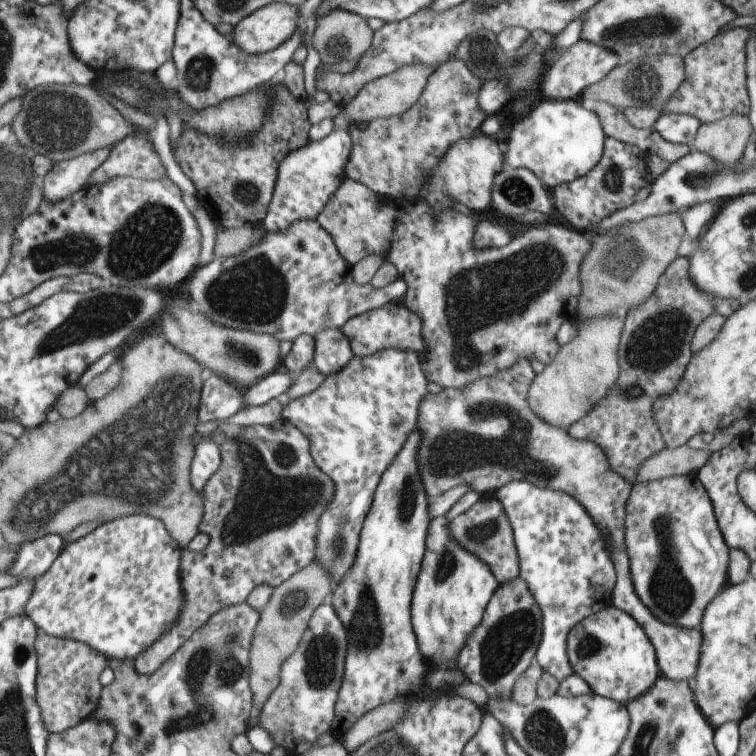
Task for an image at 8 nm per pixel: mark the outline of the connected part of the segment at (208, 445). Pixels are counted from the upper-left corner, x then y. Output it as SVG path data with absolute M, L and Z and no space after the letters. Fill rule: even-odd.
M208 437L195 445L193 466L190 467L190 485L196 493L205 486L206 480L217 470L220 463L218 445Z

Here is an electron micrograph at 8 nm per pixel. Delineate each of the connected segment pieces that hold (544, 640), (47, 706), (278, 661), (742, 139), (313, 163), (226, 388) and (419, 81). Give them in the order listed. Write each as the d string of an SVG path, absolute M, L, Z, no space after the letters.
M519 479L503 484L492 492L492 497L502 505L506 519L513 529L514 544L517 546L518 577L526 584L535 604L541 609L541 639L534 654L534 662L556 679L565 679L572 673L565 647L569 630L586 616L602 611L612 604L610 596L616 574L606 552L608 539L600 534L585 506L568 494L537 488L536 484Z
M43 633L36 640L36 651L39 662L36 699L49 732L65 732L93 716L101 702L104 688L99 685L99 676L107 668L108 658L90 644Z
M317 560L294 572L285 582L273 588L266 605L259 611L257 626L249 648L249 685L253 703L248 712L250 726L257 725L258 716L267 697L278 685L280 666L297 648L303 631L307 628L315 608L327 602L336 584L331 572L324 569Z
M731 113L722 119L701 123L690 147L714 158L720 172L739 162L750 134L748 115Z
M335 129L327 136L318 141L311 141L302 147L296 148L295 152L289 151L282 159L283 164L278 164L279 180L275 179L275 196L271 195L267 216L263 217L261 226L267 231L282 231L290 227L299 219L314 219L319 211L333 198L334 192L341 186L345 178L346 160L350 158L353 144L346 130Z
M208 374L203 381L199 397L198 417L200 422L219 422L243 410L242 396L237 387L223 377Z
M413 63L401 66L389 74L375 78L363 84L357 94L341 107L343 119L354 122L369 121L404 113L419 98L429 75L434 71L431 65Z

